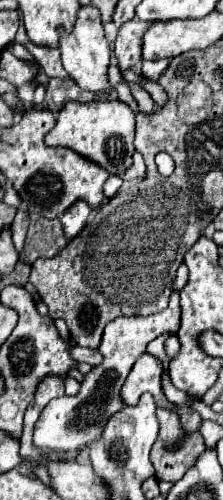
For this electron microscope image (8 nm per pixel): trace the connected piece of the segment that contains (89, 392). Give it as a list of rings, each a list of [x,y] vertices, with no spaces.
[[[174,291],[169,299],[169,304],[162,313],[150,315],[150,317],[118,317],[110,321],[104,329],[102,343],[98,351],[102,353],[102,363],[94,365],[90,373],[84,375],[82,387],[78,395],[64,395],[60,399],[52,399],[40,419],[34,427],[34,445],[44,451],[76,451],[82,447],[90,447],[92,443],[102,439],[104,425],[108,423],[108,417],[118,413],[124,407],[120,389],[136,363],[136,359],[146,351],[148,343],[162,335],[164,331],[176,333],[180,327],[180,305],[178,305],[180,293]]]

